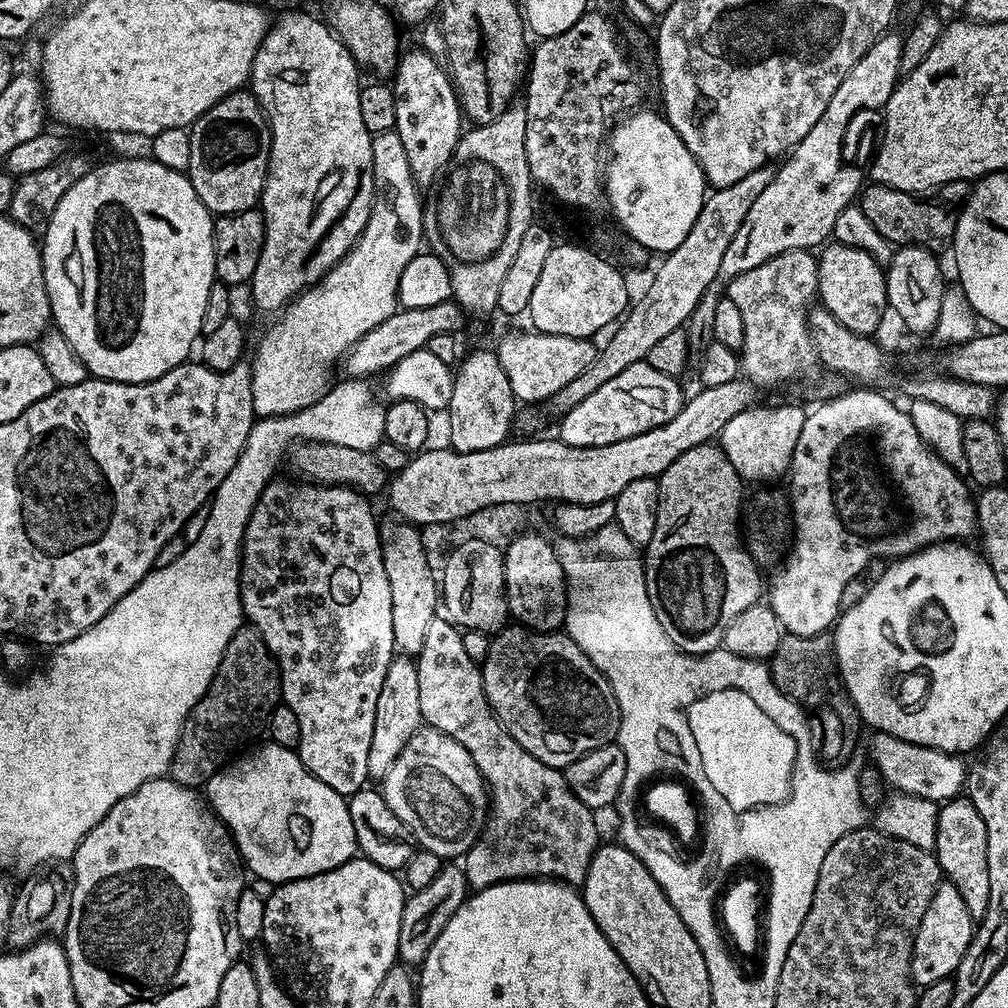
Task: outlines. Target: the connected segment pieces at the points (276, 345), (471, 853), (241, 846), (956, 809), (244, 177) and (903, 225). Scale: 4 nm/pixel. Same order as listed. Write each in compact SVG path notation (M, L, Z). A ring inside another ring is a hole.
M394 130L373 135L372 173L376 191L372 198L372 213L366 222L364 233L356 239L353 248L320 279L320 283L312 285L307 292L296 297L291 307L283 313L285 316L261 338L260 345L256 348L256 357L250 360L252 411L257 417L291 416L293 412L301 412L316 403L330 388L328 379L332 376L336 359L340 355L341 359L365 334L386 322L386 318L390 318L398 310L396 291L400 288L402 270L406 270L409 262L420 255L426 233L422 196L420 200L416 193L416 179L410 174L410 162L406 162L402 138L398 138Z
M447 618L432 620L430 622L430 627L426 629L426 642L422 646L420 655L415 657L414 663L416 666L416 673L418 674L418 702L422 706L422 714L424 715L423 723L427 725L427 727L436 728L442 734L454 738L454 742L458 742L458 746L462 746L466 750L466 754L470 754L470 758L474 758L474 766L478 766L480 776L485 782L490 797L488 818L484 828L481 830L480 836L474 842L472 849L465 852L462 857L462 867L468 879L469 889L479 890L481 888L489 888L490 886L501 884L507 880L534 880L537 878L555 878L562 884L570 884L573 886L583 885L586 874L590 870L590 862L594 858L597 847L602 840L599 830L596 829L596 820L592 817L595 816L593 809L587 808L587 806L572 793L561 769L552 768L546 762L534 758L534 754L527 752L526 749L504 729L500 719L496 717L496 713L492 711L492 707L488 704L488 699L484 693L484 678L477 661L472 660L470 654L466 654L466 650L462 647L461 629L457 628L456 625Z
M265 742L249 756L234 760L225 763L219 772L208 779L206 799L212 805L212 811L232 833L232 841L240 851L240 858L253 877L279 886L290 880L329 872L357 855L354 822L350 822L347 799L319 780L293 749Z
M967 798L945 800L939 805L938 834L934 855L947 883L962 894L966 910L979 922L990 903L990 870L986 870L986 822Z
M251 91L231 92L210 106L190 125L188 137L190 166L186 175L208 211L222 217L255 209L268 176L270 129L268 118Z
M955 180L931 194L903 192L886 187L885 184L869 183L858 197L858 206L874 222L874 230L882 234L893 246L927 248L933 254L947 249L954 238L956 218L968 198L970 184L967 180Z

